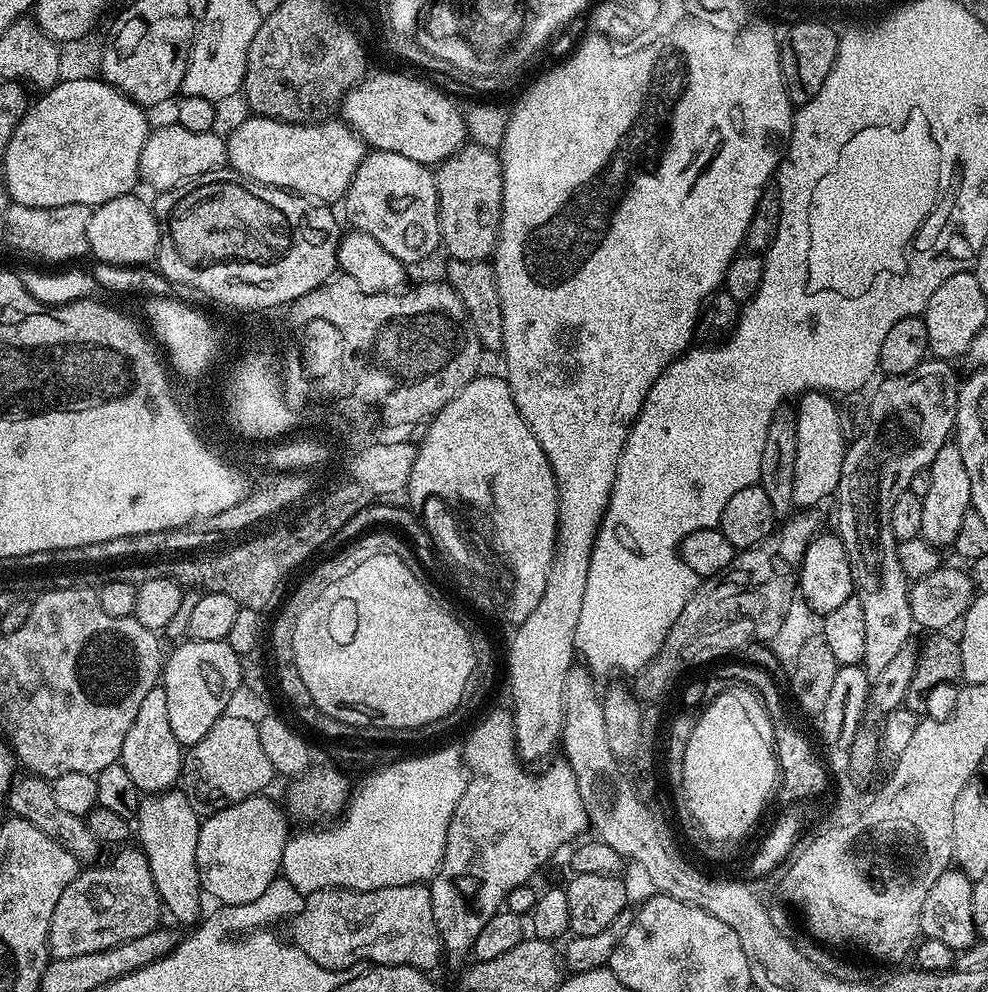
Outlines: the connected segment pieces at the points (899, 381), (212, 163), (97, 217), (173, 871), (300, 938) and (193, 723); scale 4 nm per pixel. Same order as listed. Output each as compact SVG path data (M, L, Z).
M926 358L917 368L906 374L898 374L881 379L876 393L871 393L872 418L862 435L847 445L840 487L834 493L836 500L835 531L846 546L846 554L850 558L850 574L852 575L852 591L862 606L862 622L864 623L864 669L869 677L882 674L883 668L897 656L911 640L914 631L910 614L910 598L908 590L910 581L902 570L902 562L898 562L896 535L890 526L890 510L894 510L894 498L898 494L909 491L910 480L914 474L928 469L934 462L938 450L949 443L956 427L956 407L961 381L956 380L956 372L946 360Z
M175 122L164 124L161 128L153 127L142 146L140 180L161 193L179 188L202 174L217 172L228 164L228 145L225 137L218 133L219 131L213 130L194 134L194 130L186 130Z
M136 194L119 196L105 204L92 208L92 217L88 227L88 250L95 259L102 263L118 265L148 266L157 259L160 250L160 223L156 221L153 205L139 200Z
M180 790L145 795L140 802L140 813L134 821L134 832L135 835L136 832L140 835L138 844L148 859L160 903L167 915L169 912L180 924L195 925L202 916L198 866L198 834L201 823L202 816L196 805L189 802L188 797Z
M424 884L390 886L369 892L356 892L353 888L321 888L304 901L304 908L291 917L291 943L318 962L318 966L333 970L349 970L363 960L369 965L405 964L421 970L432 970L442 960L440 931L434 922L431 891Z
M185 639L172 653L167 653L162 664L162 687L166 690L166 707L170 714L170 730L178 738L181 746L191 746L202 742L210 731L210 726L218 722L220 716L229 711L228 703L232 695L242 688L242 656L231 649L227 640L193 640Z

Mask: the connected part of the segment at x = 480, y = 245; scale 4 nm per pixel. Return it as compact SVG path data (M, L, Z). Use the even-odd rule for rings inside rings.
M468 142L435 169L440 239L454 260L487 261L495 253L502 214L502 166L493 149Z

